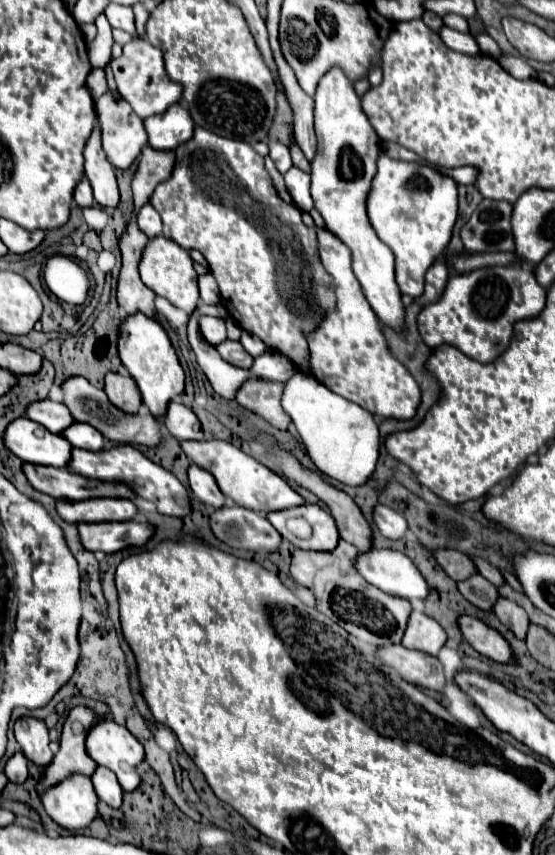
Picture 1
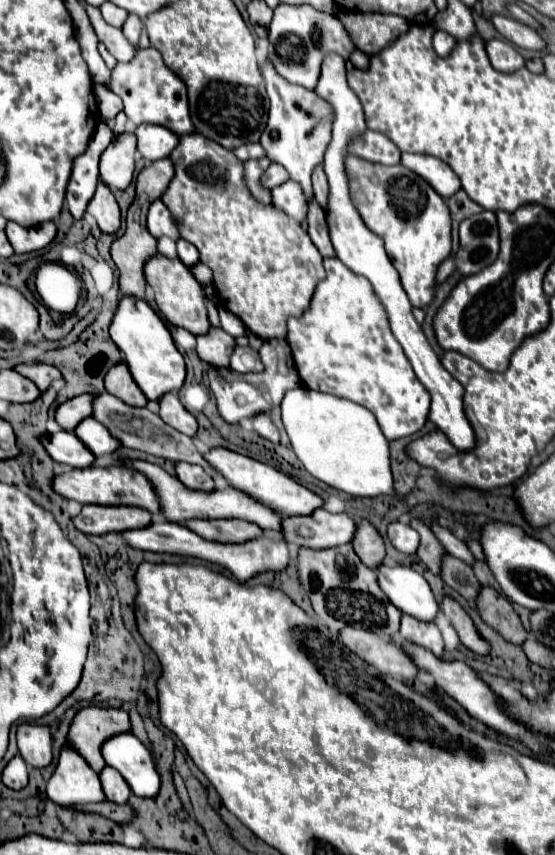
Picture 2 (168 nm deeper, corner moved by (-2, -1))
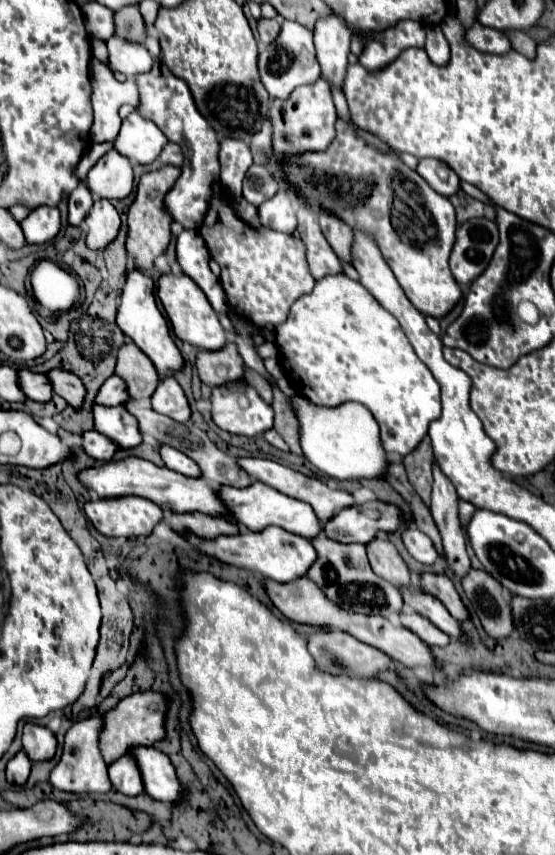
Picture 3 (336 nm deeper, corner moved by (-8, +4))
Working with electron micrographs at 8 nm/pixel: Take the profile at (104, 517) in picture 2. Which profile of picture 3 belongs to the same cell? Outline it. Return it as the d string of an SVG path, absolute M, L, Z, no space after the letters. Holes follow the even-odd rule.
M143 497L97 499L85 503L85 515L105 537L139 537L149 535L163 519L159 505Z

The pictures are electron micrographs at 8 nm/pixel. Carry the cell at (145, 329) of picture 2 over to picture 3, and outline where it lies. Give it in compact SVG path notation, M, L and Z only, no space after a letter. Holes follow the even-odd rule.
M131 269L125 277L123 297L121 297L121 305L119 305L119 313L117 313L117 325L153 361L153 365L159 371L159 377L167 377L173 371L183 367L183 357L181 357L179 349L175 347L175 343L169 335L167 321L161 315L161 311L157 309L155 295L153 295L153 279L149 275L145 275L143 271L139 271L139 269Z

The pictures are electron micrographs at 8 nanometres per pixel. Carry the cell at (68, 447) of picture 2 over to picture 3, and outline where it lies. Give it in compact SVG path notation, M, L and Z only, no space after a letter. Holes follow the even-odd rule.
M87 431L83 433L83 449L97 461L111 461L115 451L119 451L119 445L97 431Z

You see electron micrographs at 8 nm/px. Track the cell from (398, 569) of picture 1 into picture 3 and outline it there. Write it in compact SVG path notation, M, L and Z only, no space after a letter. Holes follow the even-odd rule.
M409 587L401 589L401 593L403 593L403 599L405 599L407 605L411 605L417 613L425 615L443 633L447 633L449 637L455 637L455 639L463 639L465 637L465 631L461 629L461 623L457 619L453 619L449 615L449 611L435 597L429 597L427 593L421 593L421 591L419 591L419 595L411 595Z

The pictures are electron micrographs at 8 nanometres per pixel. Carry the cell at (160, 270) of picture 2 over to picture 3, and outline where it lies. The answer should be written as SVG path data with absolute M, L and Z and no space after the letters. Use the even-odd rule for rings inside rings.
M173 273L161 275L157 295L163 303L163 309L171 321L171 327L177 339L191 343L195 349L201 349L201 351L219 351L221 347L227 345L227 335L217 319L217 313L213 311L205 293L187 275L181 275L181 277L175 277Z

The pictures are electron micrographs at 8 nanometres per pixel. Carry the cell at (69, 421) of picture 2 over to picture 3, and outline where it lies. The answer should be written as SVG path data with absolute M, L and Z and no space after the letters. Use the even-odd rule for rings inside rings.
M119 375L109 377L103 383L103 387L99 389L99 395L97 395L97 403L101 403L101 405L123 405L129 399L131 397L127 393L127 385Z

